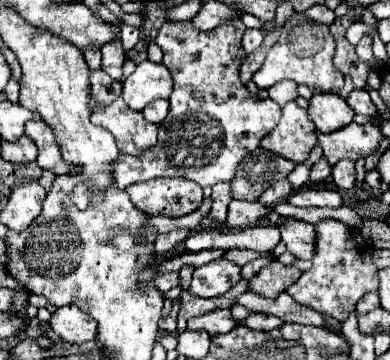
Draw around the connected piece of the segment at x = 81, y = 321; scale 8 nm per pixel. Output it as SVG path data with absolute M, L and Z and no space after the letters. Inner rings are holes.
M76 306L58 308L50 318L50 326L54 328L56 334L62 336L62 340L70 344L82 344L88 340L96 340L96 334L98 334L96 320L90 314L84 314Z

